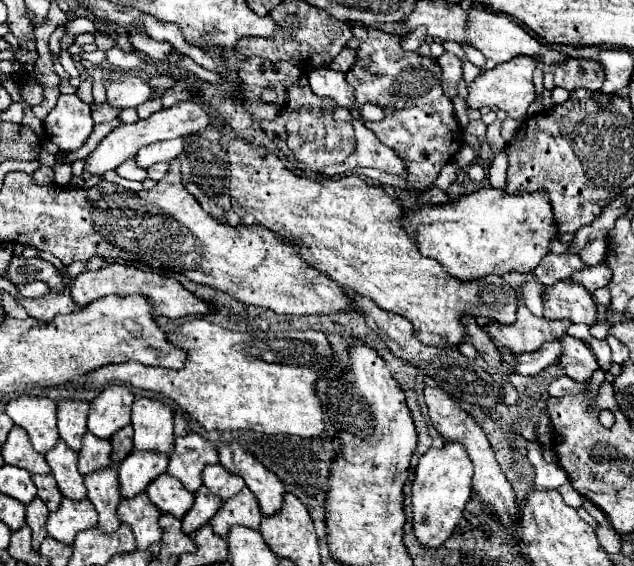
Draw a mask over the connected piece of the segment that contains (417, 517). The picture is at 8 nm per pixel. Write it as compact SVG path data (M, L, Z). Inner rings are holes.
M446 442L444 448L430 448L420 456L414 478L412 478L412 530L420 546L440 548L456 528L462 518L464 506L470 500L470 482L472 482L472 462L460 442Z

